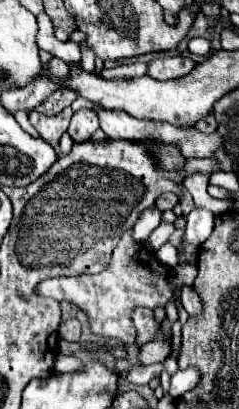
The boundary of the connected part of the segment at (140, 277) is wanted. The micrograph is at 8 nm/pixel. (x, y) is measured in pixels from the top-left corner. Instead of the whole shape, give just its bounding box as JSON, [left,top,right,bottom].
[37,229,173,345]

